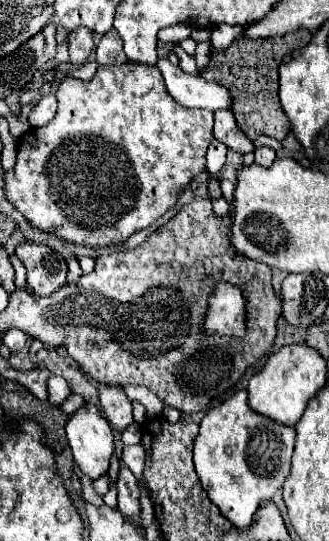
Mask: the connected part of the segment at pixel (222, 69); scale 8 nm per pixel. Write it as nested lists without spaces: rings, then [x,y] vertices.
[[[299,30],[291,32],[287,36],[271,36],[271,38],[237,38],[229,48],[215,50],[211,48],[211,60],[207,68],[201,72],[201,76],[207,82],[219,84],[229,90],[231,94],[231,112],[237,120],[239,130],[253,142],[259,136],[271,136],[275,140],[285,140],[289,134],[289,120],[281,110],[279,104],[279,64],[283,62],[283,56],[293,48],[303,48],[313,38],[311,32]]]

